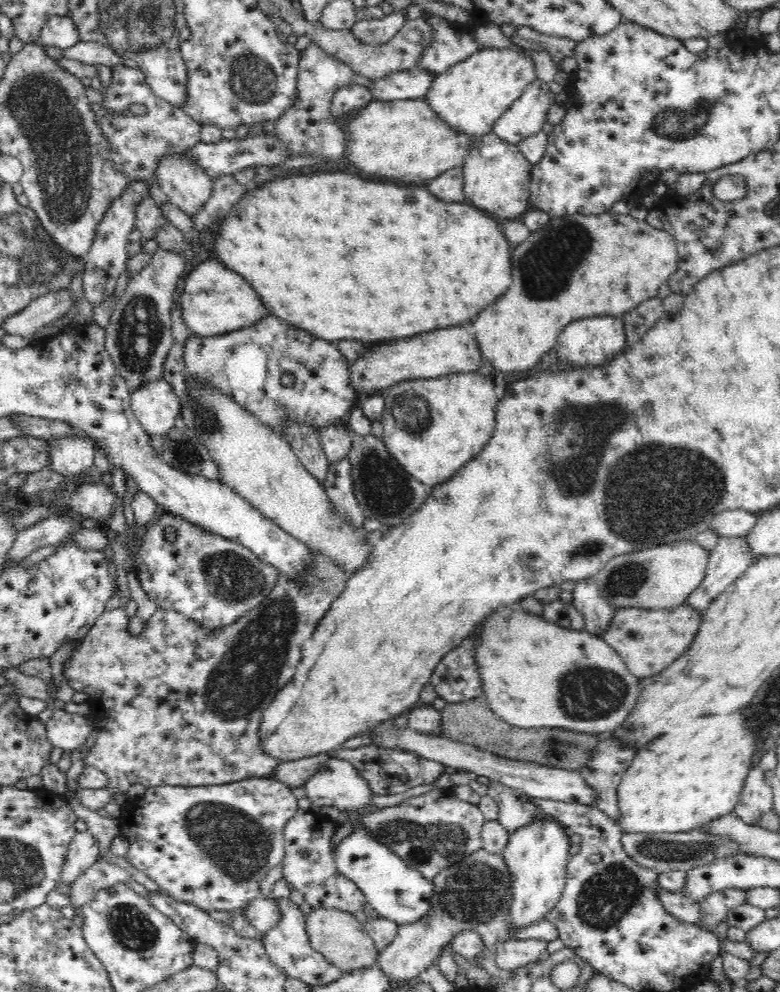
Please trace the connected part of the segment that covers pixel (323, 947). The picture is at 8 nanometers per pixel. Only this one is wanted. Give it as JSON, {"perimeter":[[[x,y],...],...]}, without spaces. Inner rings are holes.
{"perimeter":[[[332,908],[314,909],[305,918],[305,929],[312,948],[323,954],[326,960],[342,970],[342,973],[366,969],[378,961],[379,954],[372,937],[367,933],[365,925],[353,914]]]}

